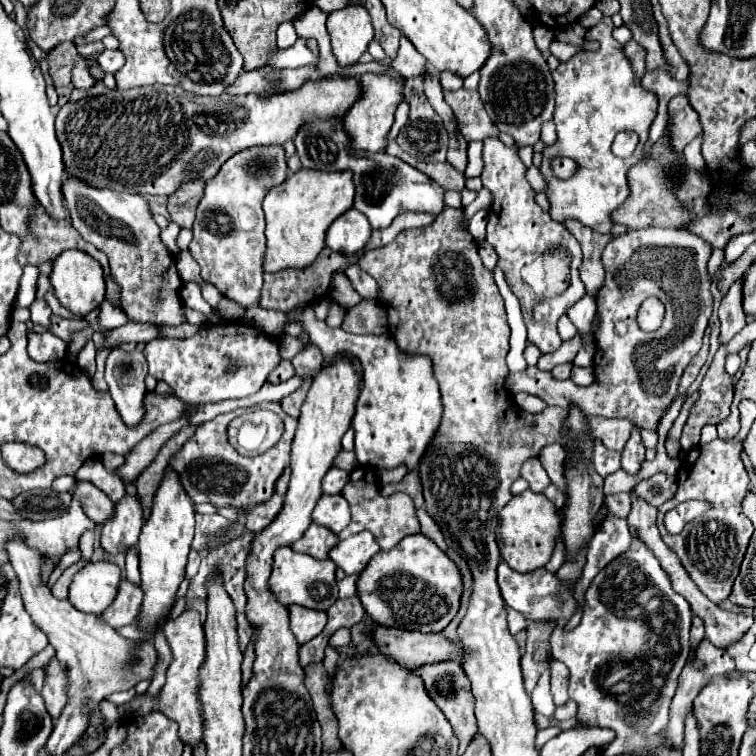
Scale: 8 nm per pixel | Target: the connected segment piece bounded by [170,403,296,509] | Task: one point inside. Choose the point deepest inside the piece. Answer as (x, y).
(211, 471)

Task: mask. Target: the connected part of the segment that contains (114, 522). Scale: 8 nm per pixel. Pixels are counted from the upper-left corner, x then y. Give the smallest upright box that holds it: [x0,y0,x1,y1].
[102,493,144,555]

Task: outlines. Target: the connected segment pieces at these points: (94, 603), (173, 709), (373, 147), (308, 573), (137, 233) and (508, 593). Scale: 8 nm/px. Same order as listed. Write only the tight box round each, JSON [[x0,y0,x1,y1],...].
[[68,561,120,615],[118,611,204,745],[344,73,402,153],[270,547,338,611],[64,179,186,327],[498,561,580,625]]

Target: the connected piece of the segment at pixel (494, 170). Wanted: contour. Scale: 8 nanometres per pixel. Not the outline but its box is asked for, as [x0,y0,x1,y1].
[482,137,586,351]

